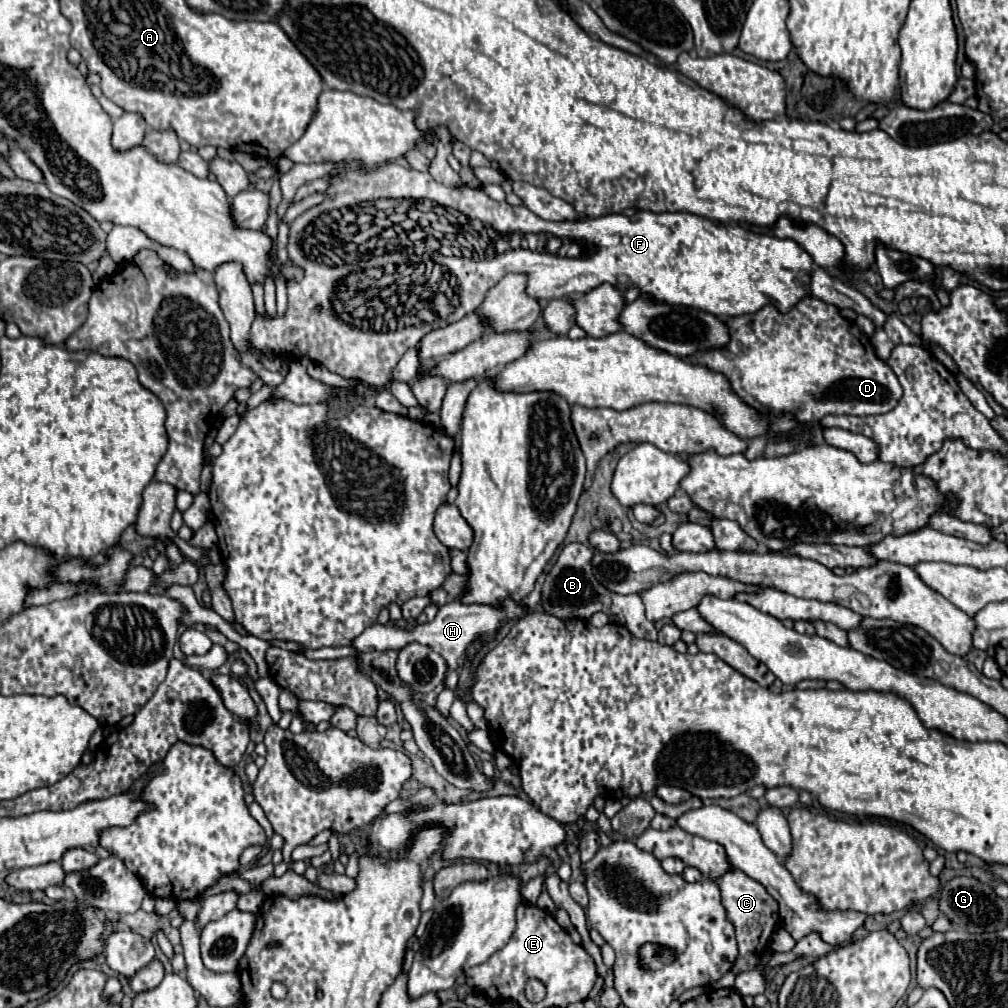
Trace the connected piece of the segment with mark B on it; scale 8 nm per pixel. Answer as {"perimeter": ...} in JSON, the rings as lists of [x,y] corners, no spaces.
{"perimeter":[[[578,542],[562,548],[558,560],[550,568],[550,574],[546,574],[546,578],[544,578],[540,610],[544,614],[556,616],[564,622],[566,620],[588,620],[592,614],[604,612],[608,616],[616,616],[616,620],[620,624],[624,624],[632,636],[638,636],[644,640],[656,640],[658,632],[656,632],[654,624],[644,614],[644,604],[642,604],[640,594],[622,596],[622,594],[616,594],[616,592],[610,592],[608,588],[604,588],[598,582],[598,578],[592,574],[592,568],[590,568],[592,556],[594,556],[594,552],[588,546],[578,544]]]}

